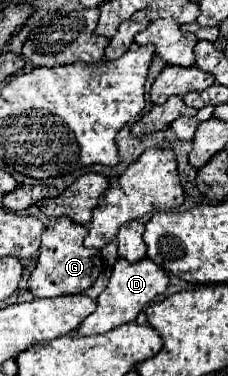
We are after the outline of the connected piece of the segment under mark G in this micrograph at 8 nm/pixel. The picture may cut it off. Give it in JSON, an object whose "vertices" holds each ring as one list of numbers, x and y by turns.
{"vertices":[[67,216,57,218,51,226,45,228,45,232,41,236,39,260,37,260,37,266,31,274,31,278,29,278,29,292,33,292,35,298,81,294,97,280,97,276,103,270,101,250,85,248,83,246,85,236,87,236,87,228,81,224,75,224]]}

